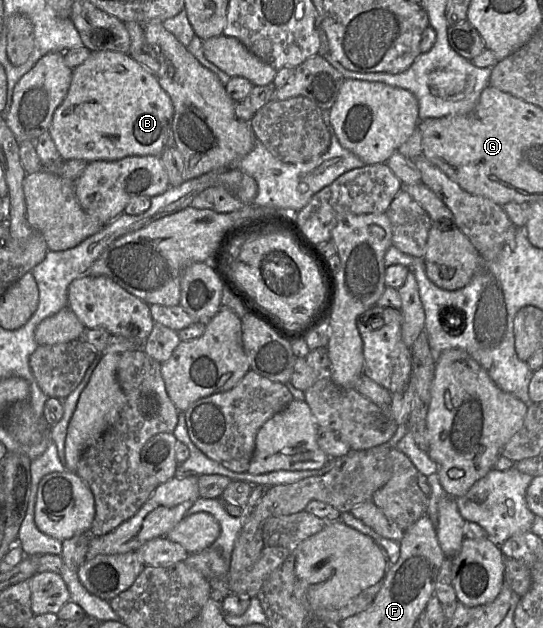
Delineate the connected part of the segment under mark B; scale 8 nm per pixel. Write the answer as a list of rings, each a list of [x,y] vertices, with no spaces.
[[[116,51],[92,52],[83,64],[73,69],[72,81],[69,90],[62,103],[55,110],[48,131],[59,154],[61,155],[61,158],[64,161],[82,159],[90,163],[97,160],[116,161],[128,156],[161,156],[164,150],[174,146],[172,131],[173,113],[173,104],[171,99],[159,85],[156,76],[149,73],[144,66],[135,61],[129,54]]]

